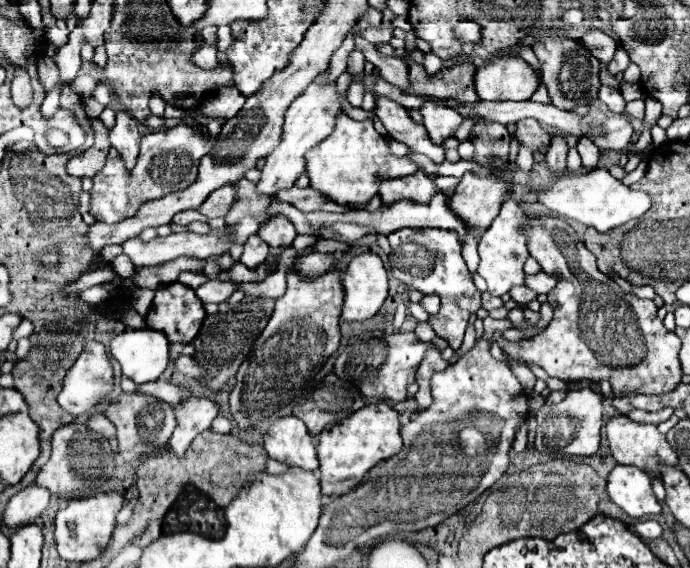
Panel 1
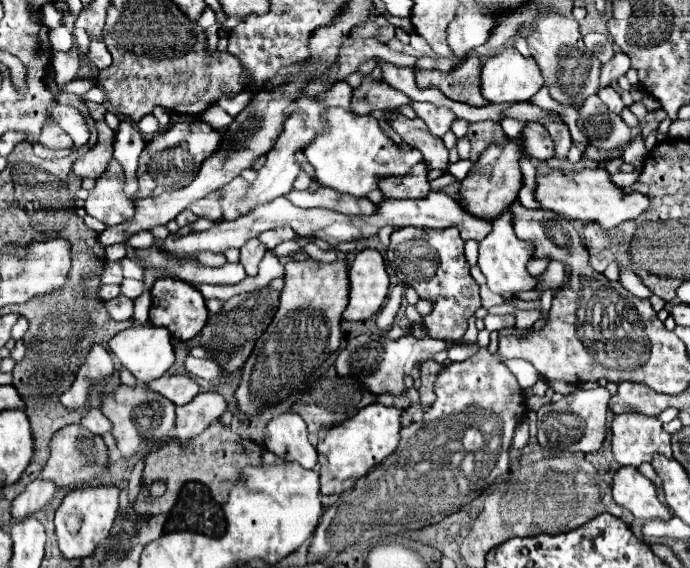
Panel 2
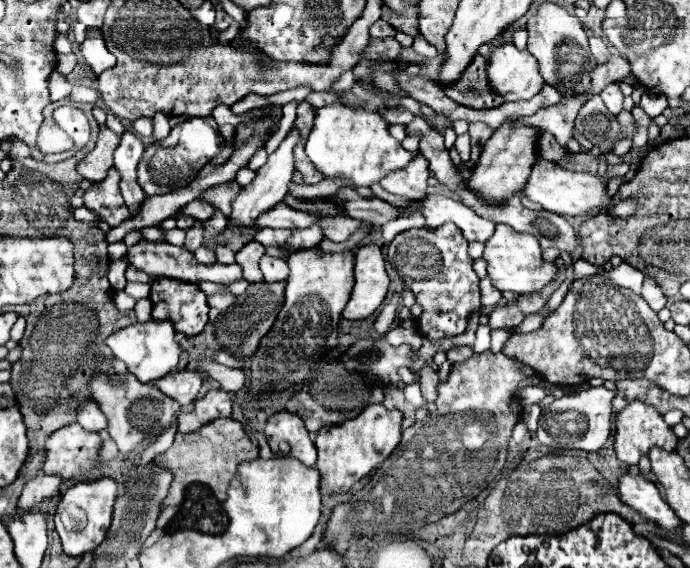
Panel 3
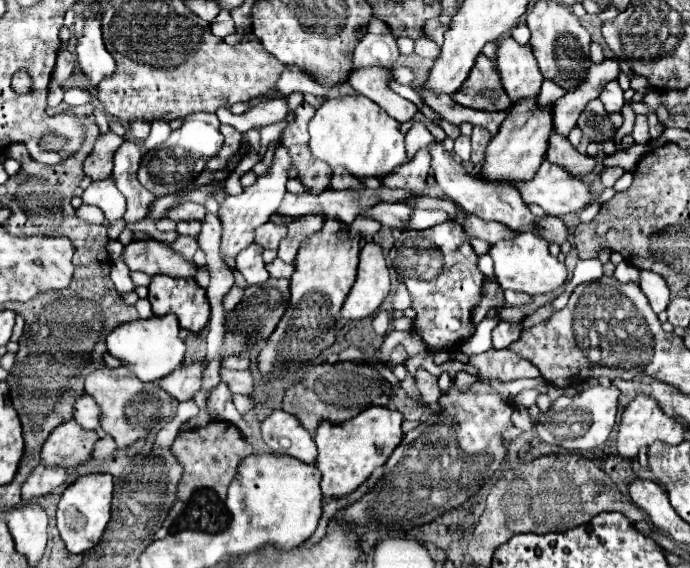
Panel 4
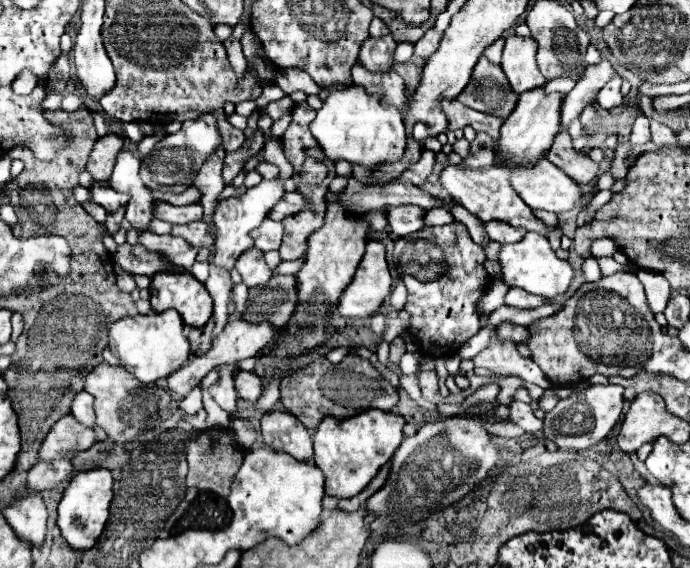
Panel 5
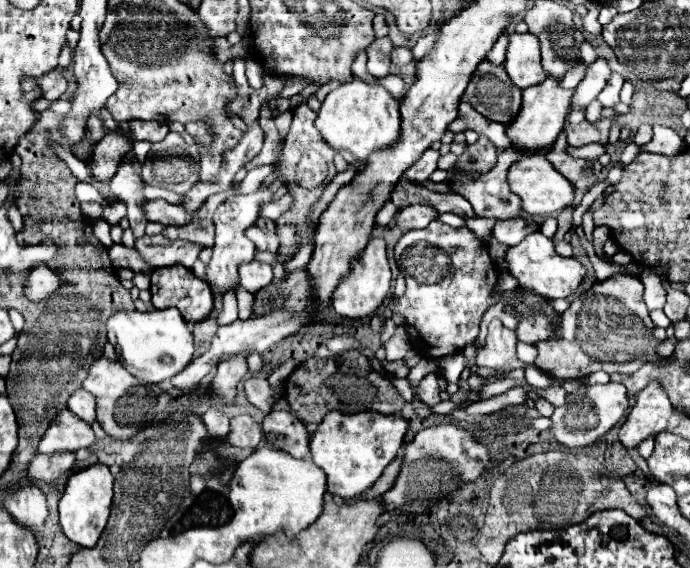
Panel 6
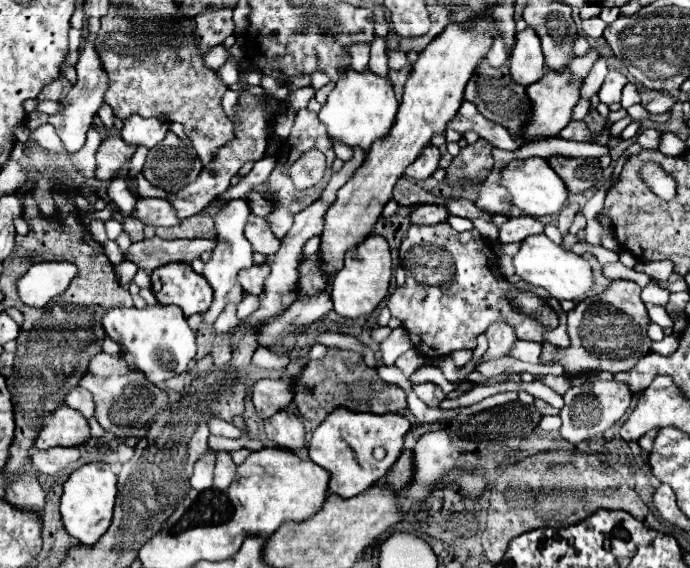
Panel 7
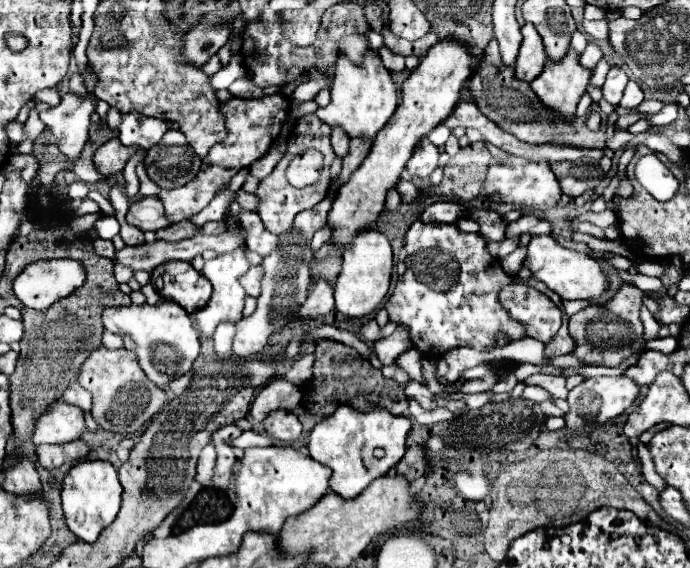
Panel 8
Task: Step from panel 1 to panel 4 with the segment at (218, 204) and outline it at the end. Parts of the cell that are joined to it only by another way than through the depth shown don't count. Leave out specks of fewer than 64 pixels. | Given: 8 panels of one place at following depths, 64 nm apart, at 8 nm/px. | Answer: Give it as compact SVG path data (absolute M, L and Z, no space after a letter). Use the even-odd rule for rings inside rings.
M186 202L186 204L176 204L176 208L172 208L172 212L168 212L166 218L174 220L174 222L182 222L182 220L204 220L204 206L202 204L192 204L192 202Z

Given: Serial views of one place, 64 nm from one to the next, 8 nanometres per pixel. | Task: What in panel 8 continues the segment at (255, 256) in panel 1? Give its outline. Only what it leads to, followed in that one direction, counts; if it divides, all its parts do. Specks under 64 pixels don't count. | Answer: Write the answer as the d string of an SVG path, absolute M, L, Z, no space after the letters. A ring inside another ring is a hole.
M252 266L242 278L240 278L240 284L244 286L246 294L248 296L258 296L260 294L260 282L262 282L262 276L264 276L264 268L262 266Z

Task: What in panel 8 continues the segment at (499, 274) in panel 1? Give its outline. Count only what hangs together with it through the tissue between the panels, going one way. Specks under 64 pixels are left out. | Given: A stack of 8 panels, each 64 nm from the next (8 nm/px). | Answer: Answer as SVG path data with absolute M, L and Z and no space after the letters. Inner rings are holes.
M532 236L524 266L534 272L534 278L542 280L550 290L558 292L562 300L600 300L610 288L610 280L606 278L596 258L584 252L564 248L554 240L554 236Z

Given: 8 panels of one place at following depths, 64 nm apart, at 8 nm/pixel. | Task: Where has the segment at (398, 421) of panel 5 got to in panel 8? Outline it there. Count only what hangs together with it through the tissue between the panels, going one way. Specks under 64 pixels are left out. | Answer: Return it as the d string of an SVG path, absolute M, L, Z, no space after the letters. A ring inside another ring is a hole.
M340 406L336 412L318 422L310 432L308 450L310 456L332 468L330 488L342 498L358 496L372 480L390 472L406 452L406 434L410 432L410 420L404 416L392 416L380 408L360 412L352 406Z

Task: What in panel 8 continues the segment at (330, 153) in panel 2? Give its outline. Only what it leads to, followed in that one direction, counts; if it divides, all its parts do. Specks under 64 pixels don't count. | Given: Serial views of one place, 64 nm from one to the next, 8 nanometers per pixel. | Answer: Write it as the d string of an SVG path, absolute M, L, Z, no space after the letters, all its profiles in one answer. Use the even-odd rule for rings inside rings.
M372 48L364 54L362 64L352 64L344 54L338 56L334 68L332 102L326 108L318 108L314 114L330 126L342 126L350 136L376 136L378 130L392 118L398 106L398 92L390 72L384 68L380 54Z

